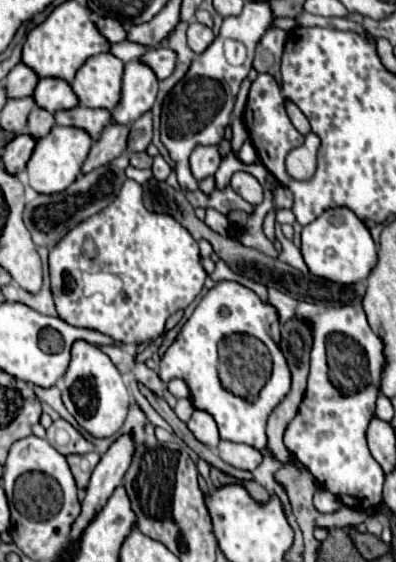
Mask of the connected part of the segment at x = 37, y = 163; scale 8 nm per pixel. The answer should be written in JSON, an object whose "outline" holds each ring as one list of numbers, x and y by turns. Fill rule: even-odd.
{"outline":[[54,126,44,138,36,142,34,152,28,160,26,172,30,176,30,186,42,194,54,194,58,190,66,190,66,186,70,186,70,182,74,182,76,176,80,174,82,162,90,152,90,144,92,144,92,138,88,136,86,130]]}

